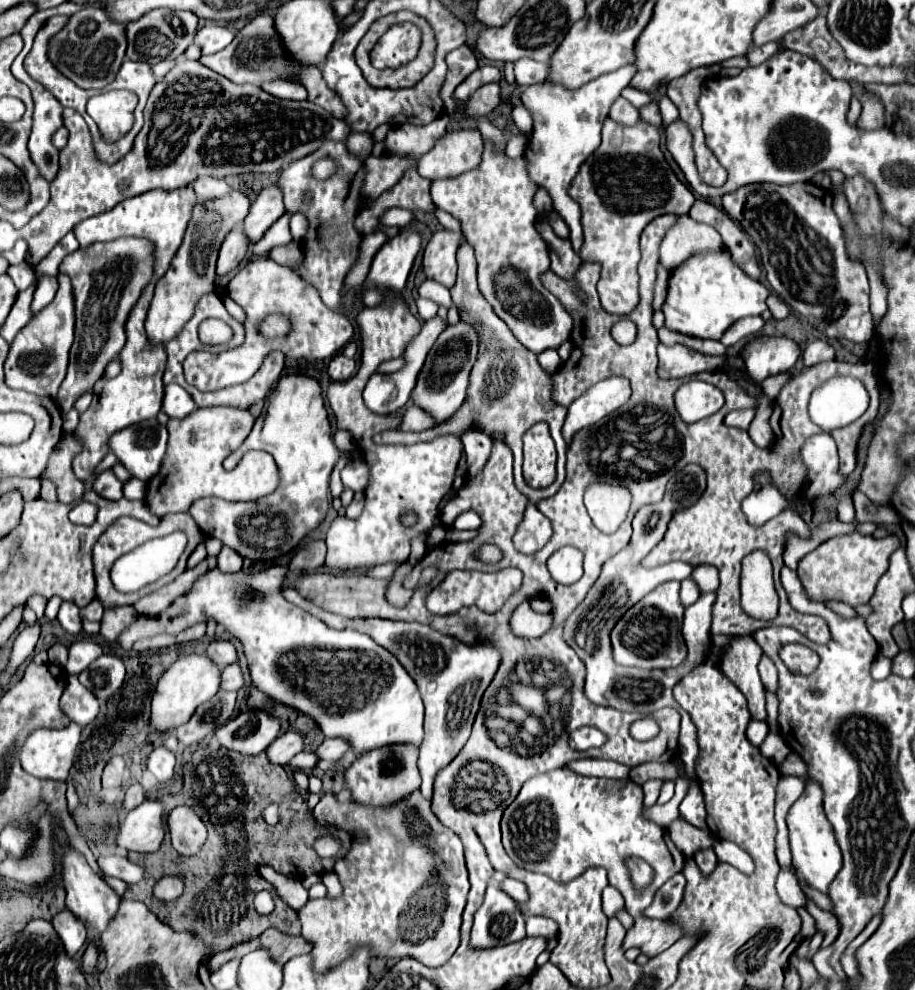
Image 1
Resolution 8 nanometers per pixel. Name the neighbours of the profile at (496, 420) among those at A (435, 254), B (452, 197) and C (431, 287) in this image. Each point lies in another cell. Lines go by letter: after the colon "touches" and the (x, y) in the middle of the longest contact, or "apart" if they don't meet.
A: touches (456, 262)
B: touches (490, 303)
C: touches (451, 296)

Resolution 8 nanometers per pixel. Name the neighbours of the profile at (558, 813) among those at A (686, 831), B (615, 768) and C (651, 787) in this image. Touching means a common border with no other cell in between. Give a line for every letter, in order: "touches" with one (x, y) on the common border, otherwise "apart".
A: touches (674, 843)
B: touches (594, 777)
C: touches (643, 797)

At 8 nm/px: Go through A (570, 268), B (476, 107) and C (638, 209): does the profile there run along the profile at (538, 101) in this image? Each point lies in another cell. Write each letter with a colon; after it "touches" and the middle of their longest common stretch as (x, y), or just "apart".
A: touches (572, 246)
B: apart
C: touches (572, 180)

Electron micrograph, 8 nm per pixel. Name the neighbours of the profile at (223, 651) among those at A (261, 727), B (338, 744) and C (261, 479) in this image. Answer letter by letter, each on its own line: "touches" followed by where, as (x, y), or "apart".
A: apart
B: apart
C: apart

